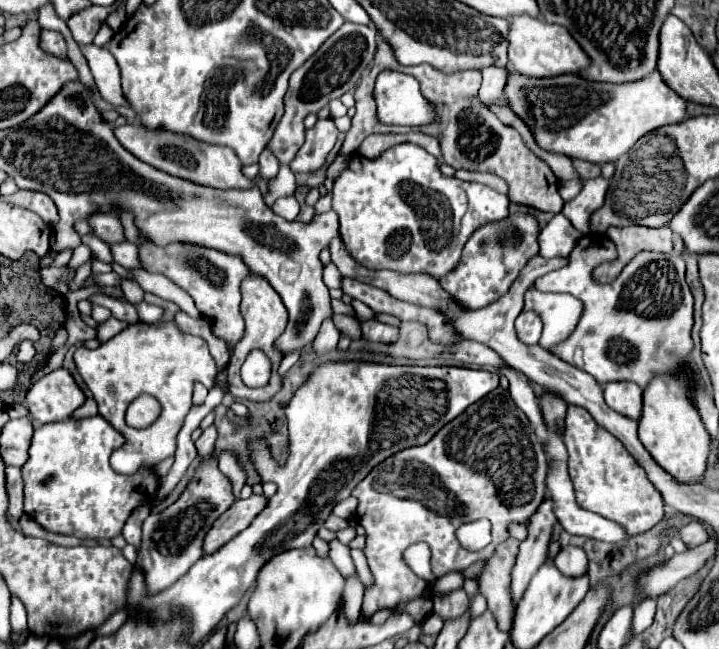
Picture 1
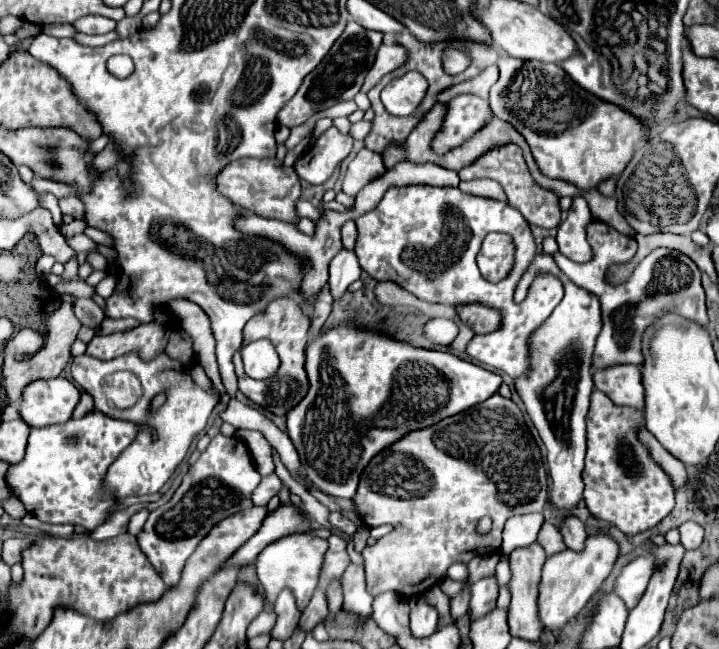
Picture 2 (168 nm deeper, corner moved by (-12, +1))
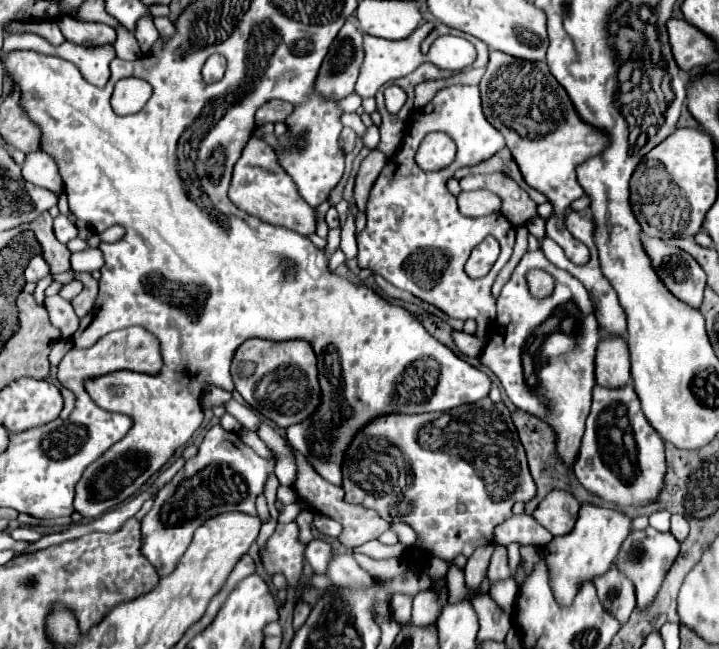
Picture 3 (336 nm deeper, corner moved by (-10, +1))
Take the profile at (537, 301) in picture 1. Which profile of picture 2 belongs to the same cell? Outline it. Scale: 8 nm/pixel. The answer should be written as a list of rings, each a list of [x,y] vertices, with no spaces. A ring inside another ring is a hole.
[[[538,254],[532,262],[532,268],[528,268],[528,272],[520,278],[518,288],[514,292],[516,302],[524,300],[524,294],[534,282],[534,272],[556,276],[564,286],[564,298],[556,306],[548,322],[544,322],[544,326],[540,326],[540,330],[534,334],[532,370],[524,378],[516,378],[516,390],[520,398],[524,400],[526,412],[530,414],[546,446],[546,460],[548,460],[548,470],[552,478],[550,504],[556,512],[570,514],[578,508],[582,500],[582,490],[584,490],[584,482],[580,476],[584,468],[584,454],[586,454],[584,418],[588,412],[590,394],[594,390],[590,356],[592,356],[592,346],[596,342],[596,334],[602,328],[600,302],[592,292],[578,288],[574,282],[564,278],[556,262],[548,258],[546,254]]]

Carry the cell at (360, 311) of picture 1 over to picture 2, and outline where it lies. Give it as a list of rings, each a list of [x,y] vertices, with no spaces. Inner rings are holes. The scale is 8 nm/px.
[[[434,318],[424,324],[424,336],[436,344],[450,344],[458,334],[458,326],[444,318]]]

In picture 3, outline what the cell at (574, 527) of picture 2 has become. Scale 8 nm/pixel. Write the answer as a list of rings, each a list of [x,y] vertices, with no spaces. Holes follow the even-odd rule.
[[[552,490],[532,512],[534,520],[542,524],[552,536],[568,534],[578,518],[578,500],[568,490]]]

